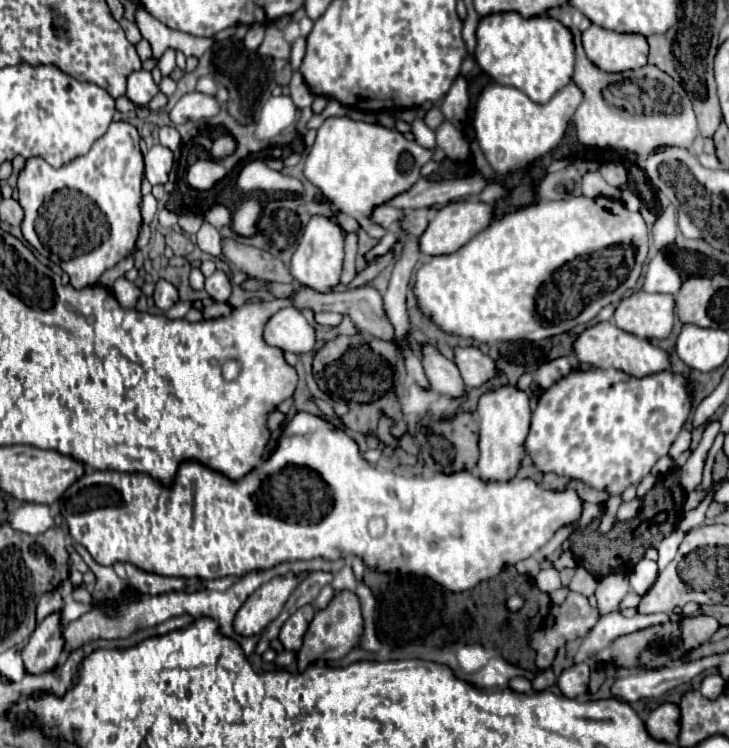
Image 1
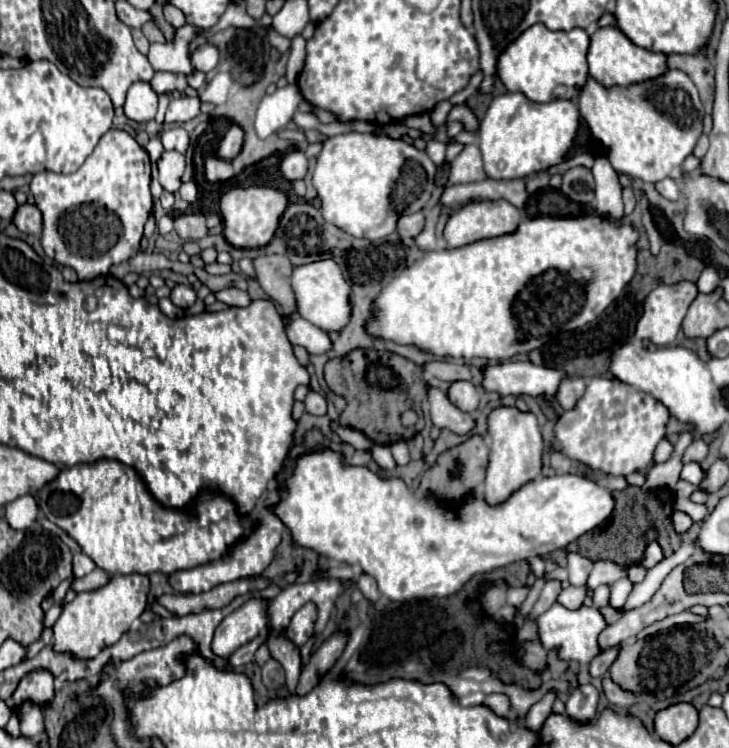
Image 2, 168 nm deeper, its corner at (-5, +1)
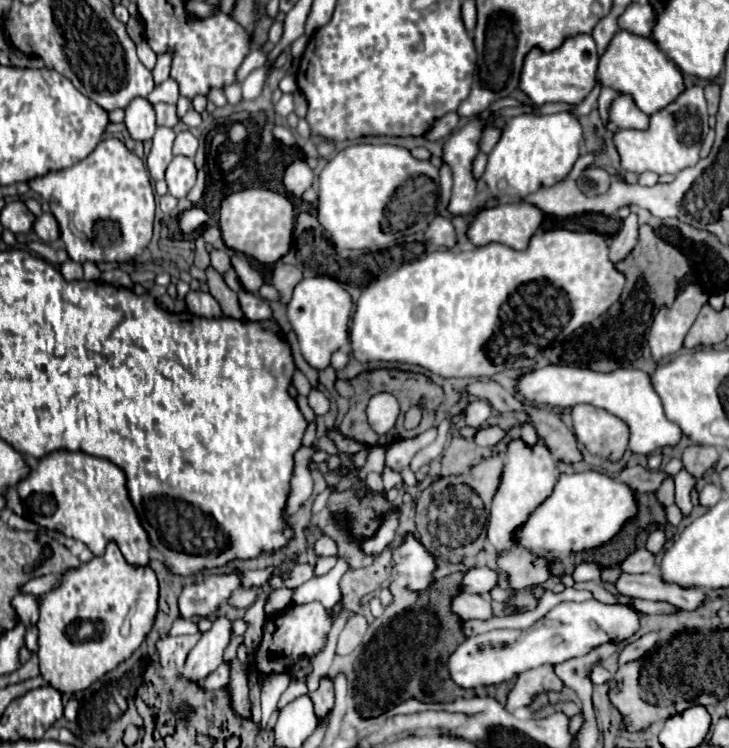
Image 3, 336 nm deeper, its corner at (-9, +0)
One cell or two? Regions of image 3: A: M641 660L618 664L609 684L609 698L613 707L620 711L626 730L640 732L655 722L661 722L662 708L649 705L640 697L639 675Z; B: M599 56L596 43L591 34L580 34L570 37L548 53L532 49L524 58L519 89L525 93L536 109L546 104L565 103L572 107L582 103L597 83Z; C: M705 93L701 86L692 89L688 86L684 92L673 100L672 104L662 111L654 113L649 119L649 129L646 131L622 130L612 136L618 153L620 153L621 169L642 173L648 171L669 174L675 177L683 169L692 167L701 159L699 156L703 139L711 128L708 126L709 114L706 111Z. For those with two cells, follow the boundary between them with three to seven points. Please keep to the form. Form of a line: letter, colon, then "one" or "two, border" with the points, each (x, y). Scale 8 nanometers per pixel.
A: one
B: one
C: one

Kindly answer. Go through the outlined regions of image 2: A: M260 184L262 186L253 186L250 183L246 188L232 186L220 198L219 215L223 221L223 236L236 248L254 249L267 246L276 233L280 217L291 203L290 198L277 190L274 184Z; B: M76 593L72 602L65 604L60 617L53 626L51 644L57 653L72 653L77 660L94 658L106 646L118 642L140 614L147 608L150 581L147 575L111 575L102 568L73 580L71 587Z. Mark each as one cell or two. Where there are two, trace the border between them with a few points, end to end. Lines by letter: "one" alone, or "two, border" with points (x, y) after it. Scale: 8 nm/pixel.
A: one
B: two, border (112, 575), (103, 586), (78, 593)

